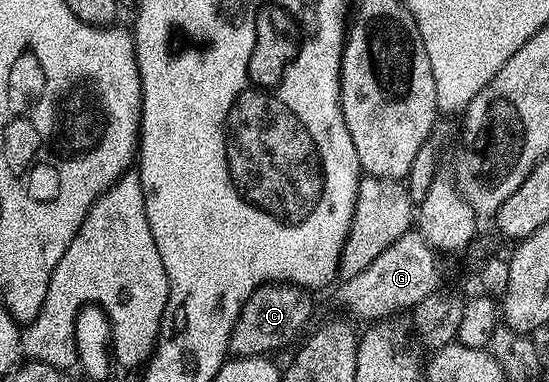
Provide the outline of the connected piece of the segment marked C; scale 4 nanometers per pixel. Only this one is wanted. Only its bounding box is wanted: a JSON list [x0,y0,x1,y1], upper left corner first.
[228,282,312,357]

